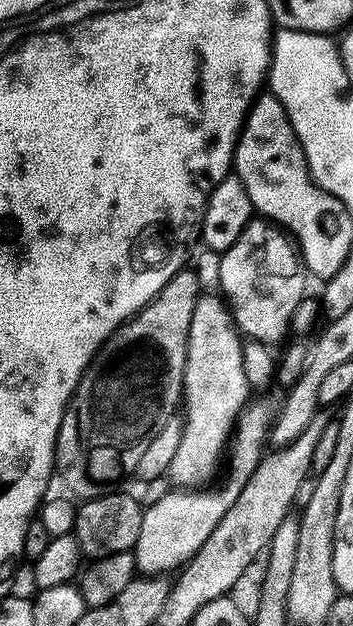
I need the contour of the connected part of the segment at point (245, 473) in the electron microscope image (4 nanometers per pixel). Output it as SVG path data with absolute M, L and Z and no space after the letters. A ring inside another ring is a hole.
M251 400L238 416L237 426L232 434L232 448L228 453L230 474L226 482L219 487L218 493L202 493L206 491L171 491L164 499L157 500L151 506L143 508L140 523L140 539L136 539L134 548L134 564L142 575L170 575L170 572L181 570L186 562L191 561L204 547L204 539L216 531L216 523L224 519L228 507L236 503L240 491L252 479L256 467L262 461L268 434L276 416L273 408L269 409L262 401Z

